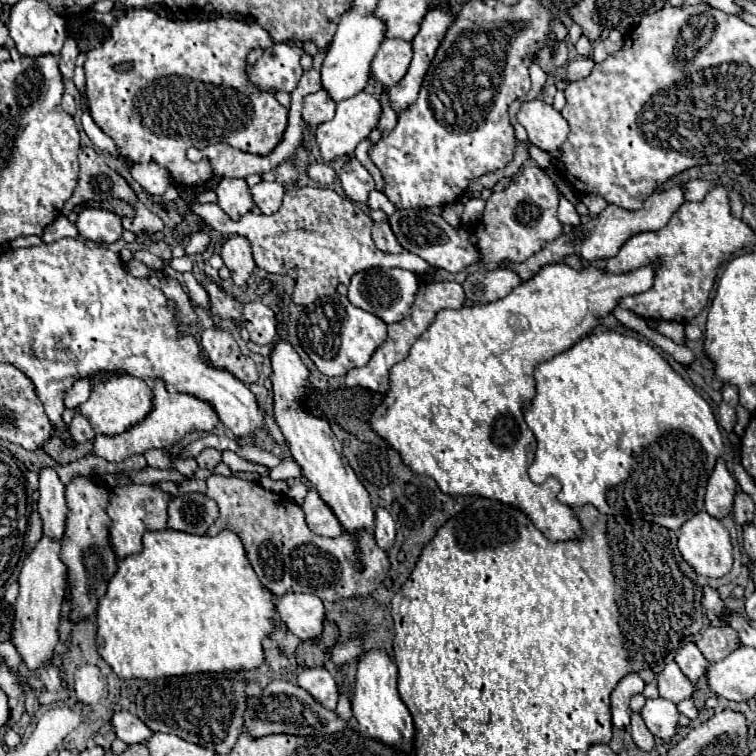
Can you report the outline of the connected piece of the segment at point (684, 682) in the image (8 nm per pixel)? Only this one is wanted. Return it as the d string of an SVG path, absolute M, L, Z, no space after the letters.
M669 663L661 675L657 677L659 683L659 695L663 699L669 699L673 703L683 701L685 697L693 695L693 685L691 681L681 673L681 669L677 667L677 663Z

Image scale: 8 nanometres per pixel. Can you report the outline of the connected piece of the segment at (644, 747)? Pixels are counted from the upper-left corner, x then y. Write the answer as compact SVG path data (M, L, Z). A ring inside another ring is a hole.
M631 715L631 735L633 735L635 745L637 745L641 751L649 753L649 751L655 749L655 739L653 739L653 735L649 733L649 729L645 727L641 715Z

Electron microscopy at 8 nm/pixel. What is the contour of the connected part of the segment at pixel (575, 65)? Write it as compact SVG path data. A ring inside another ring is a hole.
M577 59L567 63L567 81L579 81L591 73L591 67L595 63L591 59Z

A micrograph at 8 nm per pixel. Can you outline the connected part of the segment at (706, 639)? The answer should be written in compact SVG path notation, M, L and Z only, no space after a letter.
M707 627L701 635L701 641L697 643L699 651L703 653L703 657L709 663L717 663L721 659L725 659L729 653L733 653L739 647L739 639L737 639L737 631L731 627Z

